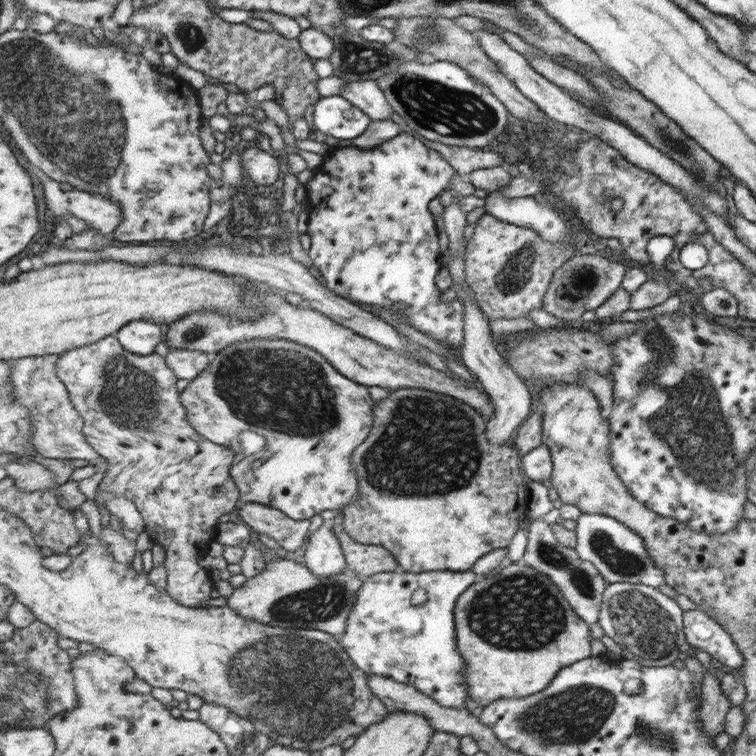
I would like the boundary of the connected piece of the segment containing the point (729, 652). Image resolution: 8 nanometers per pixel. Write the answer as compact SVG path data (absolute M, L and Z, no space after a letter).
M698 608L683 612L683 626L687 642L710 654L717 665L729 666L734 671L742 665L742 653L730 634Z

